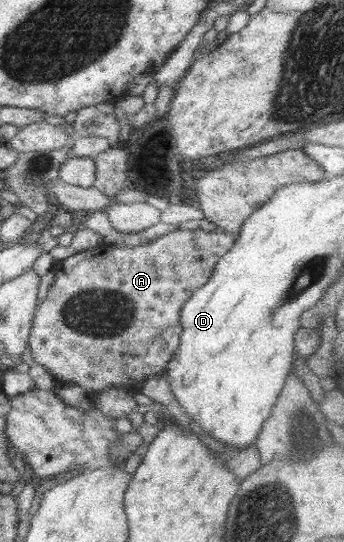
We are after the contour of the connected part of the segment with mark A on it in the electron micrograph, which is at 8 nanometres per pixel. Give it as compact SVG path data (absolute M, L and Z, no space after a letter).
M176 228L173 232L168 232L157 238L153 242L140 244L137 247L120 248L117 245L107 245L101 242L96 248L77 252L69 256L66 260L55 261L52 271L55 273L55 282L49 286L45 300L39 303L36 308L35 317L32 321L32 328L28 336L29 348L35 362L43 366L54 378L57 386L63 386L68 383L79 385L90 395L94 392L100 392L105 388L123 388L130 394L141 393L142 382L149 374L162 374L169 364L169 359L177 351L181 333L183 329L180 326L180 313L183 305L189 300L199 288L202 288L213 275L217 262L227 253L234 244L236 235L226 233L223 230L205 231L203 229L181 230Z

